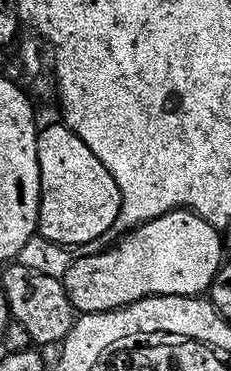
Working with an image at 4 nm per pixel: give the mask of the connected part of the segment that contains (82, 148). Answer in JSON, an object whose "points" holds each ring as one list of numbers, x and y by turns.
{"points":[[70,128,47,129,39,133,39,165,44,172,43,195,39,202,38,236,53,246,91,245,99,241,119,221,125,202,113,175,97,155]]}

